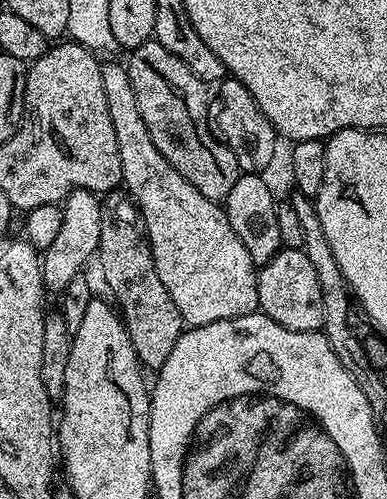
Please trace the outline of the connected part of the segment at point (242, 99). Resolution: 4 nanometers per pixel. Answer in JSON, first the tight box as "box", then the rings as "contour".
{"box":[207,76,277,175],"contour":[[[230,76],[218,83],[207,104],[207,121],[211,123],[215,137],[231,149],[242,173],[262,175],[267,172],[263,170],[269,169],[275,158],[277,135],[245,84]]]}

